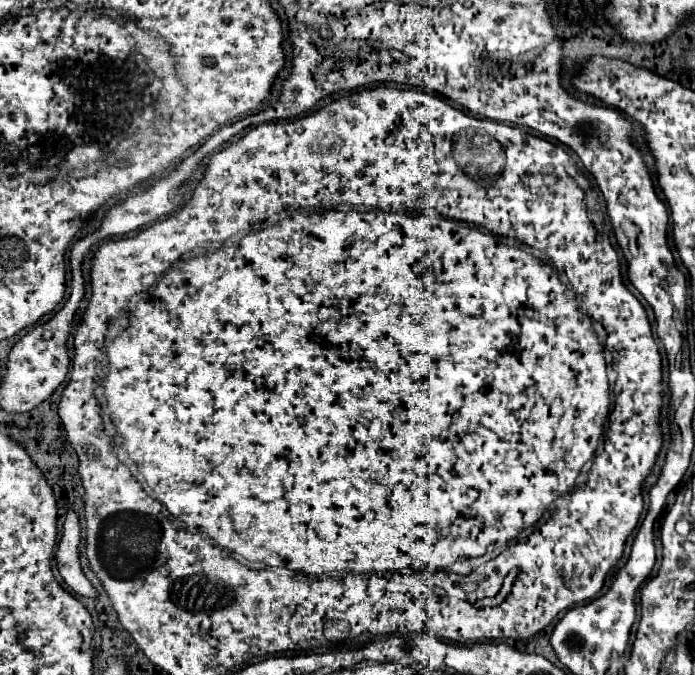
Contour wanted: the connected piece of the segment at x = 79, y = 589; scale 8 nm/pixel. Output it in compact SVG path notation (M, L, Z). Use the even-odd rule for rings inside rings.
M68 512L66 520L64 520L64 534L62 534L62 540L58 546L58 554L56 554L58 572L76 594L96 598L98 592L92 586L92 582L86 578L86 574L80 566L78 544L80 544L80 522L74 512Z

